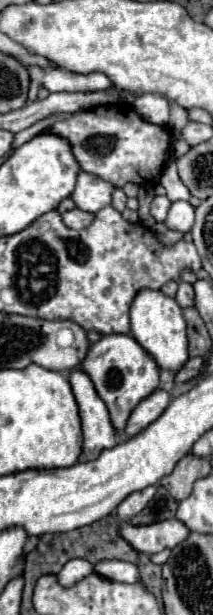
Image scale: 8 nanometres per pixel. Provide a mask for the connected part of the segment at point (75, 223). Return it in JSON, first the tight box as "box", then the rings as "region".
{"box":[62,209,94,229],"region":[[[72,209],[72,211],[66,211],[62,215],[62,223],[66,227],[70,227],[70,229],[84,229],[84,227],[88,227],[92,223],[92,217],[94,217],[92,213],[84,213],[80,209]]]}

